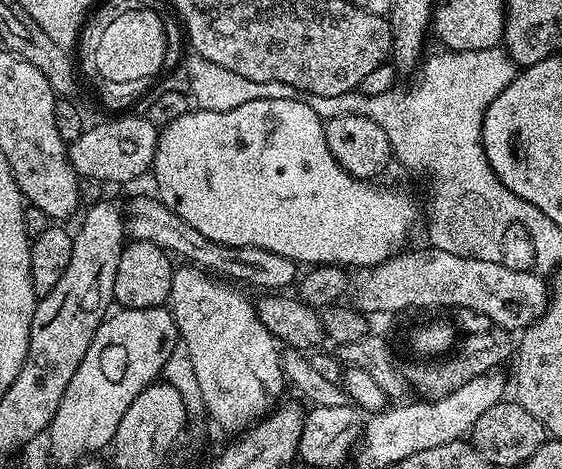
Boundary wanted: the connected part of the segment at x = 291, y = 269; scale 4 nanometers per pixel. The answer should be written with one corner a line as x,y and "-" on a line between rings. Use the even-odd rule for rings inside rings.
154,194
135,195
131,199
131,208
125,211
125,231
132,242
157,244
174,256
181,256
186,262
207,270
218,276
225,276
237,281
251,283
263,287
265,291
281,291
290,287
298,280
298,264
279,254
269,253
260,247
227,247
209,241
203,233
197,233
193,225
189,225
173,209
169,209
-
219,274
221,275
219,275

